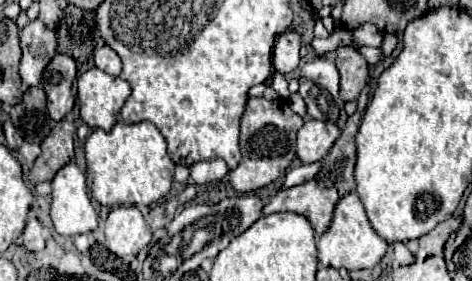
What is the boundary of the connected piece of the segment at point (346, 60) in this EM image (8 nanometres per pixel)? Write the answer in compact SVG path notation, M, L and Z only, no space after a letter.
M340 46L332 52L320 54L336 64L340 72L340 96L344 102L356 100L368 82L368 62L354 46Z

